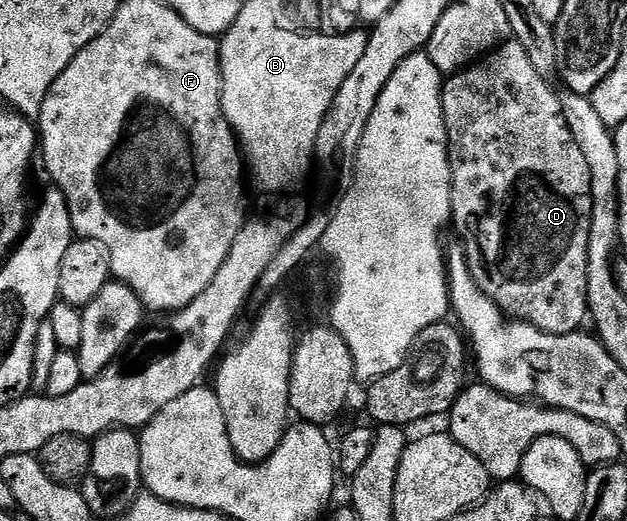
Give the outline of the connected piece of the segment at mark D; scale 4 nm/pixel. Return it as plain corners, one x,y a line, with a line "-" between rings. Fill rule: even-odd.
507,41
495,47
489,55
473,62
460,71
455,71
442,84
442,112
446,126
446,144
450,150
450,172
452,173
452,227
458,230
460,246
466,252
470,276
476,285
491,299
502,314
514,321
531,323
536,329
549,335
573,335
583,330
582,322
587,322
588,305
588,225
592,221
592,193
588,177
588,161
580,153
580,145
572,138
572,129
564,121
562,100
559,92
550,88
551,84
528,61
524,45
517,41

